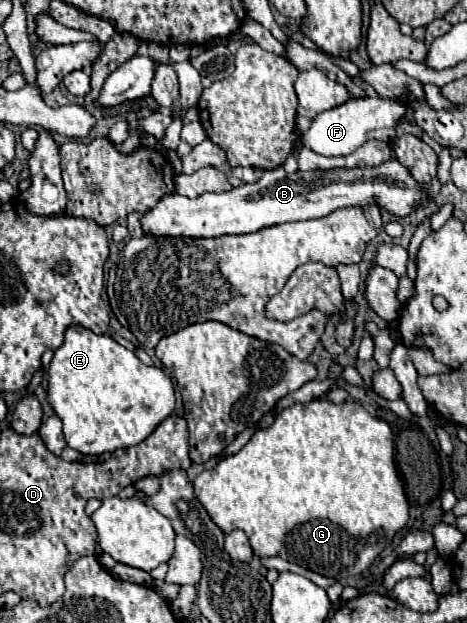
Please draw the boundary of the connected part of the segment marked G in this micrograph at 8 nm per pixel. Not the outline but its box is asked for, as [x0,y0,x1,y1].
[194,398,408,580]

